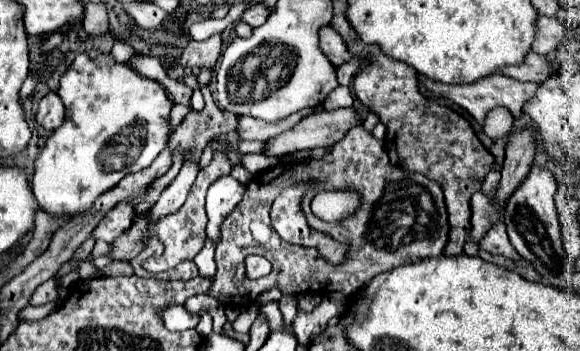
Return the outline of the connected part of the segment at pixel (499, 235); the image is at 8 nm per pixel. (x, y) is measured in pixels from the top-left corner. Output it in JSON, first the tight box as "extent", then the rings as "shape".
{"extent":[477,224,519,260],"shape":[[[495,224],[487,230],[487,234],[477,242],[481,250],[489,252],[489,254],[499,254],[511,260],[519,260],[519,254],[515,252],[515,248],[511,246],[509,238],[507,238],[507,230],[503,228],[503,224]]]}

